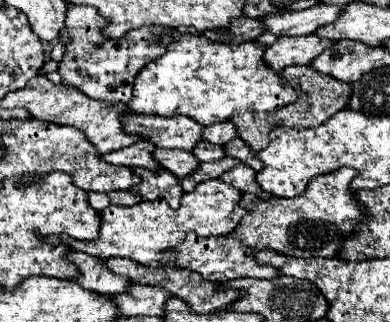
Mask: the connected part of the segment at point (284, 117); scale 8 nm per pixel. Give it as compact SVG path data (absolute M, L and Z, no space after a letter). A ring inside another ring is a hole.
M288 66L280 72L280 76L284 80L288 80L288 84L296 90L298 100L280 108L274 116L274 124L276 126L286 126L286 128L316 128L322 122L326 122L328 118L332 118L332 114L336 114L338 110L344 110L348 104L348 92L350 86L344 82L334 80L332 76L324 76L316 70L310 70L306 66Z

